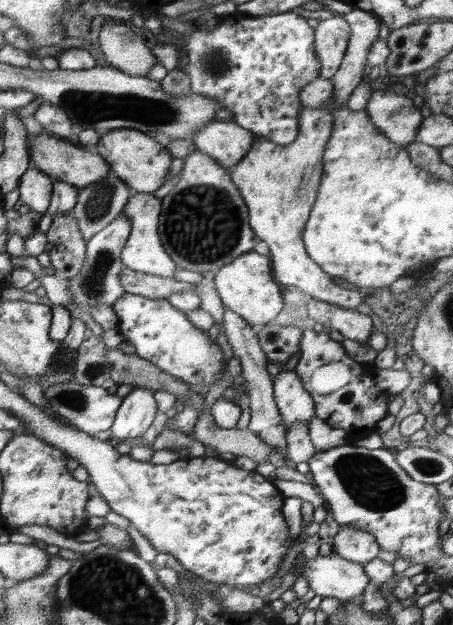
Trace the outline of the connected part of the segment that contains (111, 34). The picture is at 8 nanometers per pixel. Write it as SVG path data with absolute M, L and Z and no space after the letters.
M103 23L99 45L104 59L129 75L145 76L158 62L151 49L125 23Z

